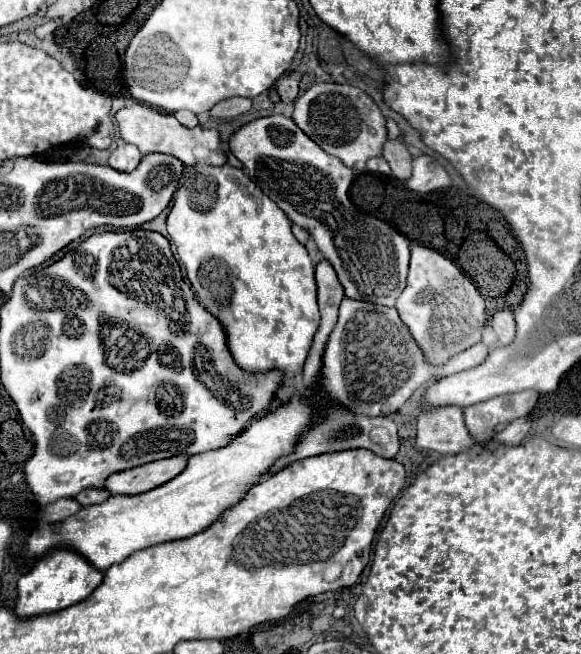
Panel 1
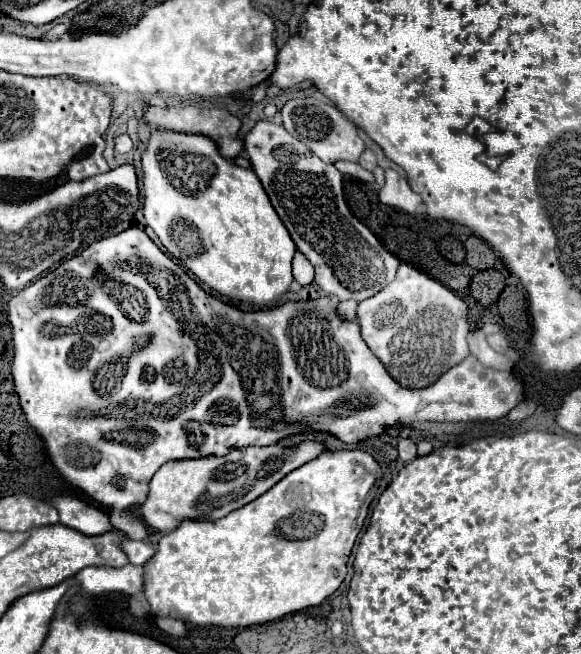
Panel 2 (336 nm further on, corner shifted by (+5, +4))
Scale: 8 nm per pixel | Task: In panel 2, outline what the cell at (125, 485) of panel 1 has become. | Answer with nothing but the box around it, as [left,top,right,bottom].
[140,441,328,533]

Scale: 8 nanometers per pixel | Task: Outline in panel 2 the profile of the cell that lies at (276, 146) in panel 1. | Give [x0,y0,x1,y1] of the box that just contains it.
[244,121,400,301]

